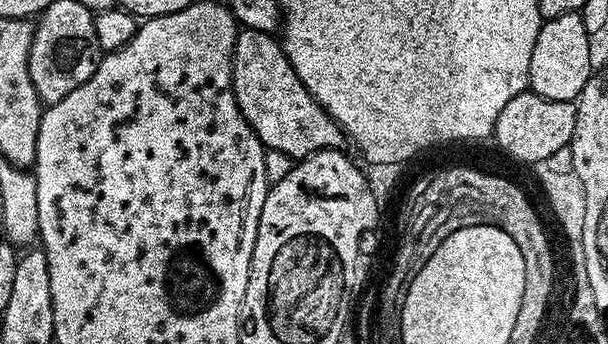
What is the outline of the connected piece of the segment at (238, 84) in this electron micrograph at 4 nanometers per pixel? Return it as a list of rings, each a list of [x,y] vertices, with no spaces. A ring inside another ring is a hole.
[[[259,29],[238,30],[237,40],[233,46],[233,92],[247,125],[251,125],[261,144],[268,150],[287,153],[289,159],[300,161],[317,151],[331,151],[346,146],[345,132],[321,108],[319,101],[315,101],[315,97],[305,88],[303,81],[299,81],[291,61],[285,55],[284,46],[274,36]]]

